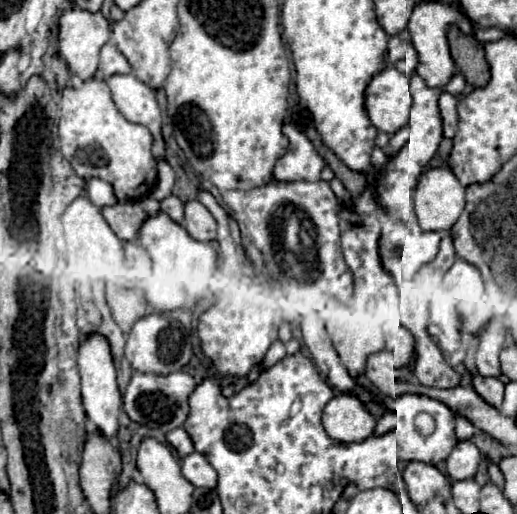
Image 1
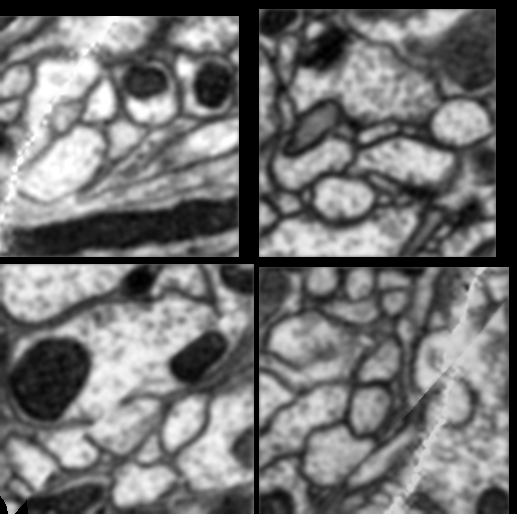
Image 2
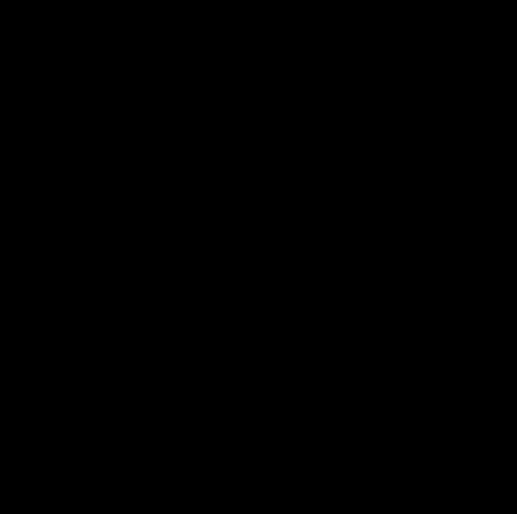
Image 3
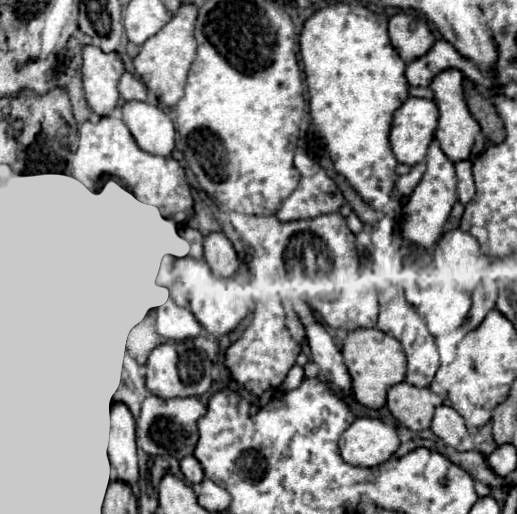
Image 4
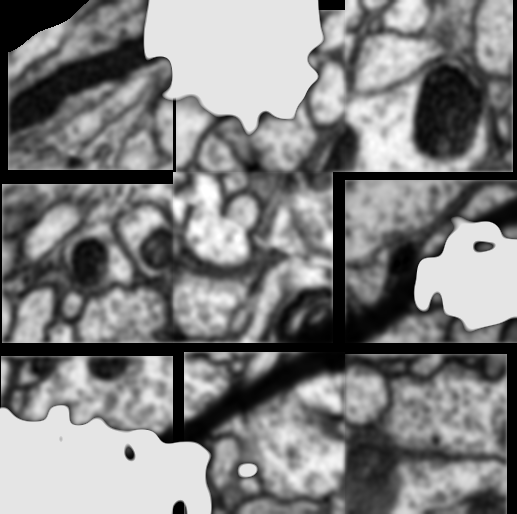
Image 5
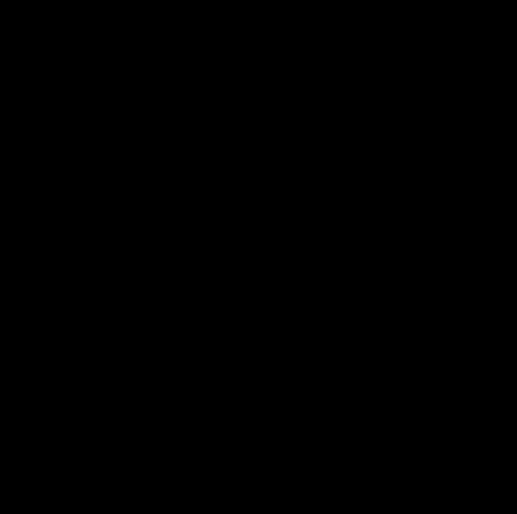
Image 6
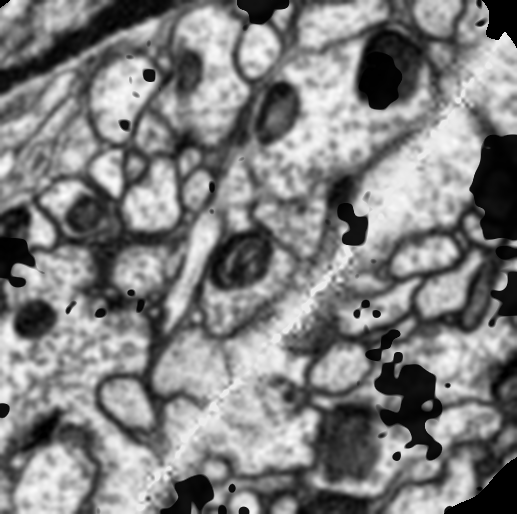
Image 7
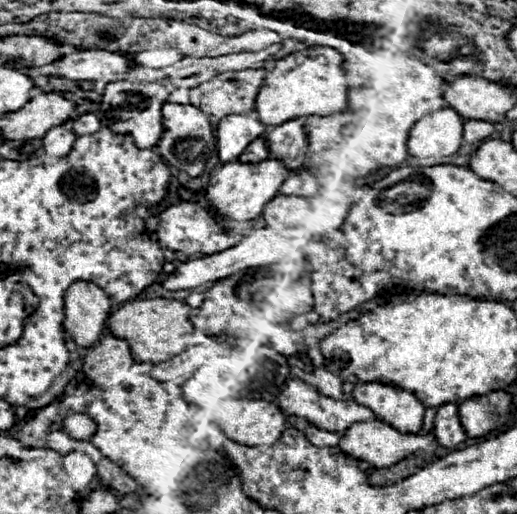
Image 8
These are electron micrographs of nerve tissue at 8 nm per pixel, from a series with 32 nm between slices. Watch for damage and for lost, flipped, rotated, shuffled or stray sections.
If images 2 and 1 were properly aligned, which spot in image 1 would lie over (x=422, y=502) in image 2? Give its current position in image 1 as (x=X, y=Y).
(x=255, y=369)

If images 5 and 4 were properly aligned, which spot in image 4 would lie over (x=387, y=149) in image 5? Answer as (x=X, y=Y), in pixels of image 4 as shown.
(x=233, y=103)

